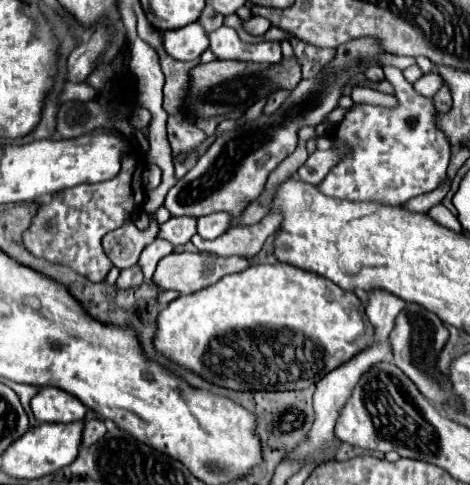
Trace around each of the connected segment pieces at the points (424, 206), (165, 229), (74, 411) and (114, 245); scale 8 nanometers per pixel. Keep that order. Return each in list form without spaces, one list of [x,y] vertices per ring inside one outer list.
[[[446,179],[438,189],[430,191],[430,193],[424,193],[424,195],[420,195],[420,197],[410,199],[410,201],[406,203],[406,207],[408,207],[410,211],[416,211],[416,213],[428,213],[428,209],[430,209],[432,205],[438,205],[438,203],[444,199],[444,195],[448,193],[448,189],[450,189],[450,179]]]
[[[172,217],[160,225],[158,239],[164,239],[174,247],[180,247],[180,245],[186,245],[194,233],[196,233],[194,217]]]
[[[42,387],[30,407],[40,423],[74,423],[86,417],[86,405],[56,387]]]
[[[128,221],[124,227],[104,235],[102,245],[106,255],[118,269],[128,269],[138,263],[142,249],[156,239],[156,231],[158,231],[156,221],[150,221],[150,227],[146,231],[136,229],[134,223]]]

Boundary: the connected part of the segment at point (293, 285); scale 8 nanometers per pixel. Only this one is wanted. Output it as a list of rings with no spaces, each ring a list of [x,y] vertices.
[[[284,263],[250,265],[248,269],[244,269],[240,273],[232,273],[228,277],[222,277],[216,285],[204,287],[204,289],[192,293],[192,295],[180,295],[178,299],[174,299],[168,307],[164,307],[160,311],[156,325],[158,325],[158,329],[156,329],[156,337],[154,337],[154,349],[156,349],[158,355],[164,355],[172,363],[200,375],[208,383],[214,383],[214,385],[224,387],[224,389],[232,389],[232,391],[250,391],[250,393],[254,393],[254,391],[300,391],[300,389],[308,389],[310,385],[316,385],[326,373],[330,373],[332,369],[350,361],[350,357],[354,357],[358,351],[366,349],[372,343],[372,325],[370,325],[370,321],[364,313],[362,303],[358,301],[358,297],[354,293],[342,291],[336,283],[332,283],[332,281],[328,281],[328,279],[316,275],[316,273],[310,273],[310,271],[292,267],[292,265],[284,265]]]

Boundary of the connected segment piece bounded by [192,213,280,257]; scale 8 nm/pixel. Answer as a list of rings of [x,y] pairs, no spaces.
[[[268,213],[260,223],[250,227],[236,227],[228,233],[224,233],[220,239],[204,240],[198,235],[192,237],[192,243],[198,251],[208,251],[214,255],[230,257],[230,255],[242,255],[242,257],[254,257],[268,235],[272,235],[280,225],[278,213]]]

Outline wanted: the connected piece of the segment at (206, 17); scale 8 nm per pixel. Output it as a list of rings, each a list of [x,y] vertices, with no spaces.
[[[206,7],[206,9],[202,11],[200,19],[198,19],[198,23],[204,27],[204,31],[206,31],[208,35],[210,35],[212,31],[216,31],[216,29],[222,25],[222,21],[224,21],[224,17],[222,17],[222,15],[212,13],[212,9],[210,9],[210,7]]]

